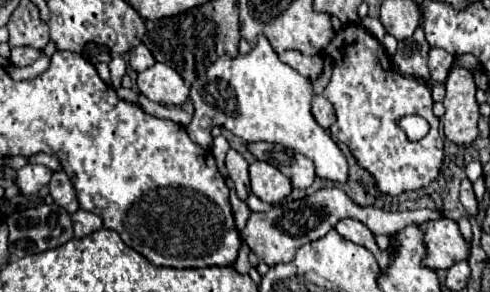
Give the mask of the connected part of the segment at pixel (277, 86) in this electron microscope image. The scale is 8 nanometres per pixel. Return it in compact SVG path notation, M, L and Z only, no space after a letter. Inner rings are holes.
M259 35L257 45L247 55L241 55L241 53L237 57L221 55L215 63L211 63L207 67L205 75L195 79L195 83L191 85L191 101L193 101L195 113L193 113L191 123L187 125L187 131L189 131L189 137L195 143L199 143L201 147L211 147L213 145L213 137L211 137L213 127L225 127L227 131L245 139L247 143L267 141L267 143L287 145L293 151L309 157L315 163L315 169L317 169L319 177L331 179L331 181L347 181L347 159L339 151L335 141L313 119L311 97L313 97L311 81L307 77L299 75L289 65L281 63L277 53L271 49L269 41L263 35Z

